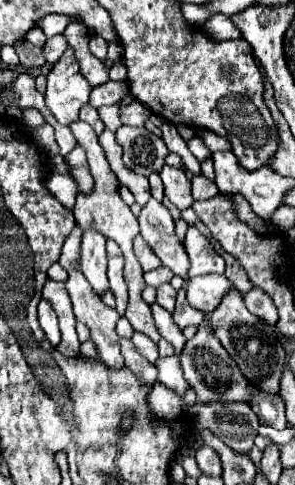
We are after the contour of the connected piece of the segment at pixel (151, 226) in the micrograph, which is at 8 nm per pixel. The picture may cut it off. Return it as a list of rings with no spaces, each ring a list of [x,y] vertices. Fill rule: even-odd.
[[[153,197],[149,199],[149,203],[139,213],[139,229],[143,239],[161,259],[161,263],[169,267],[175,275],[183,277],[183,281],[189,281],[189,257],[183,245],[177,241],[175,223],[163,203],[155,201]]]

